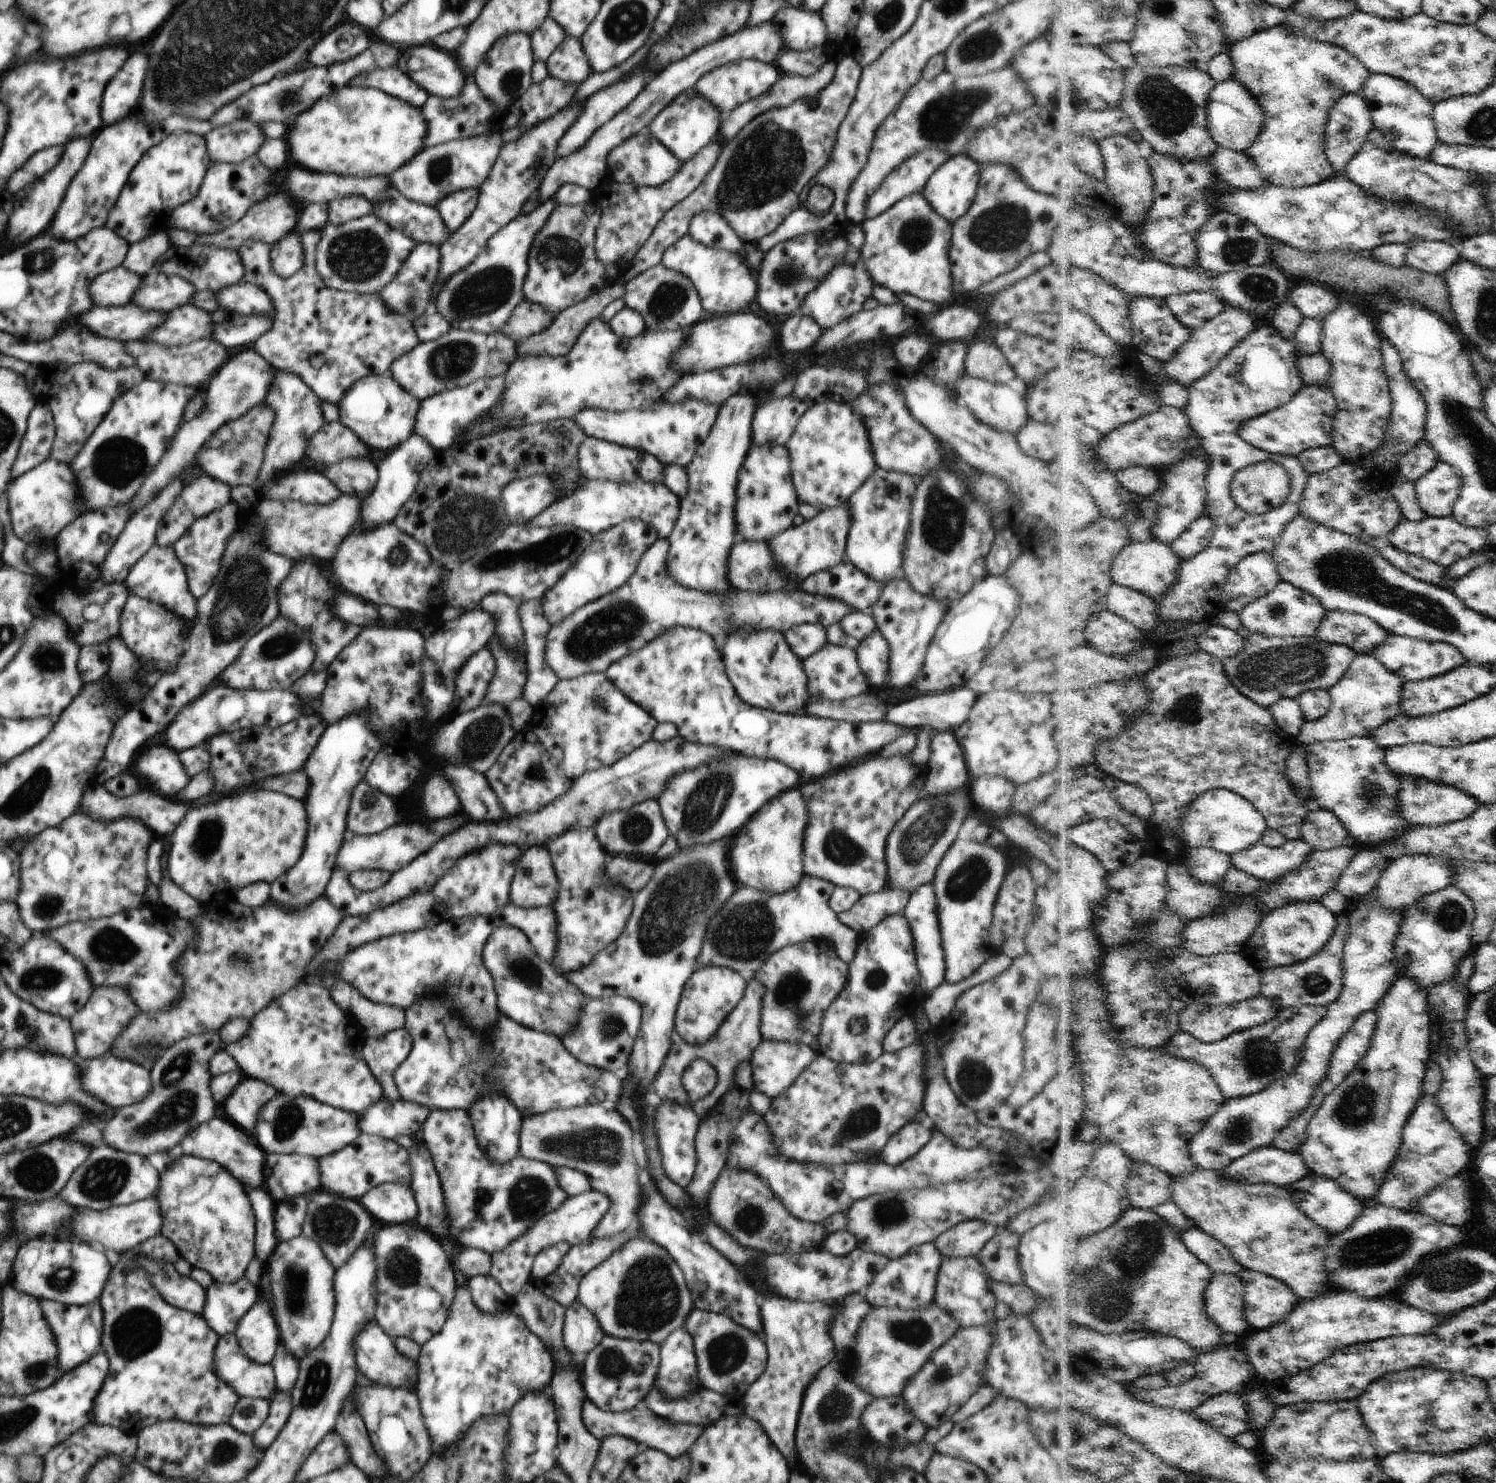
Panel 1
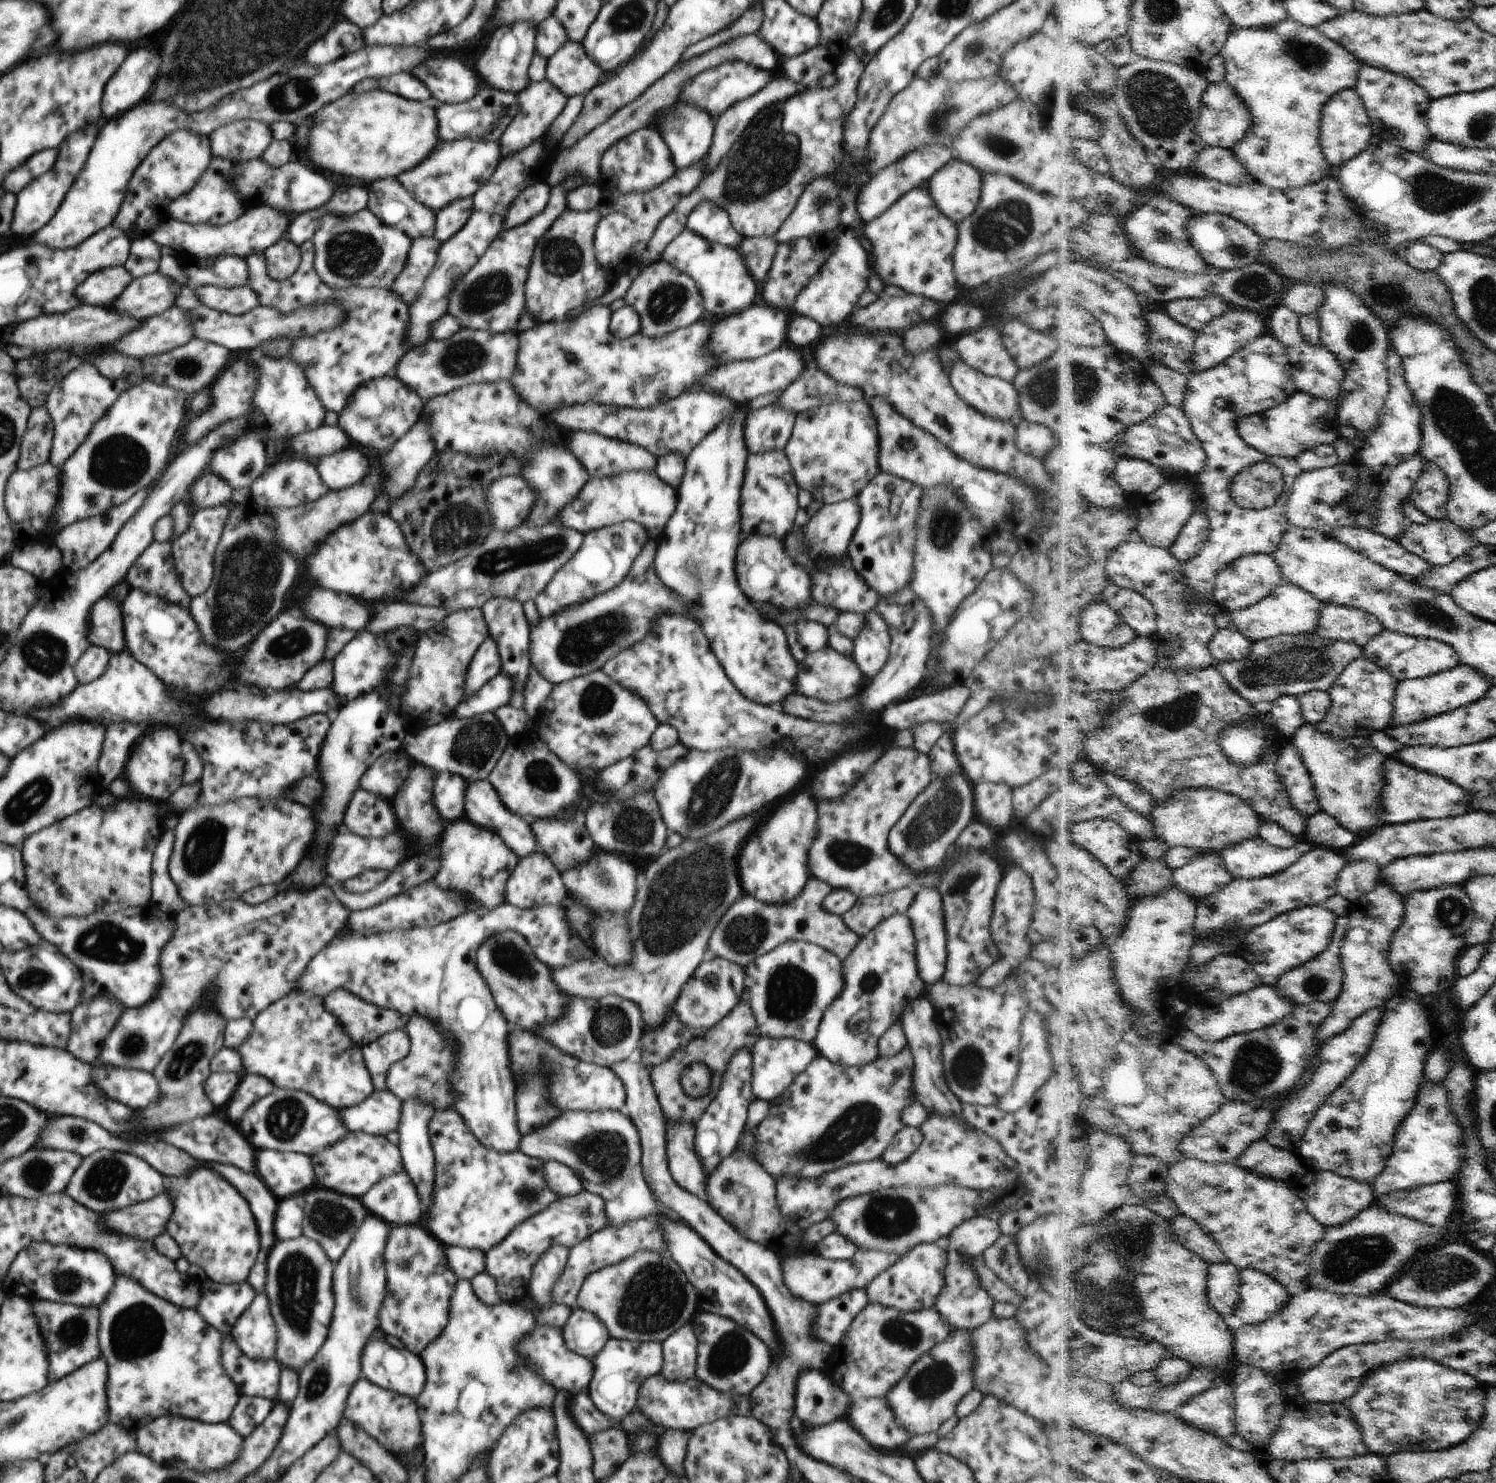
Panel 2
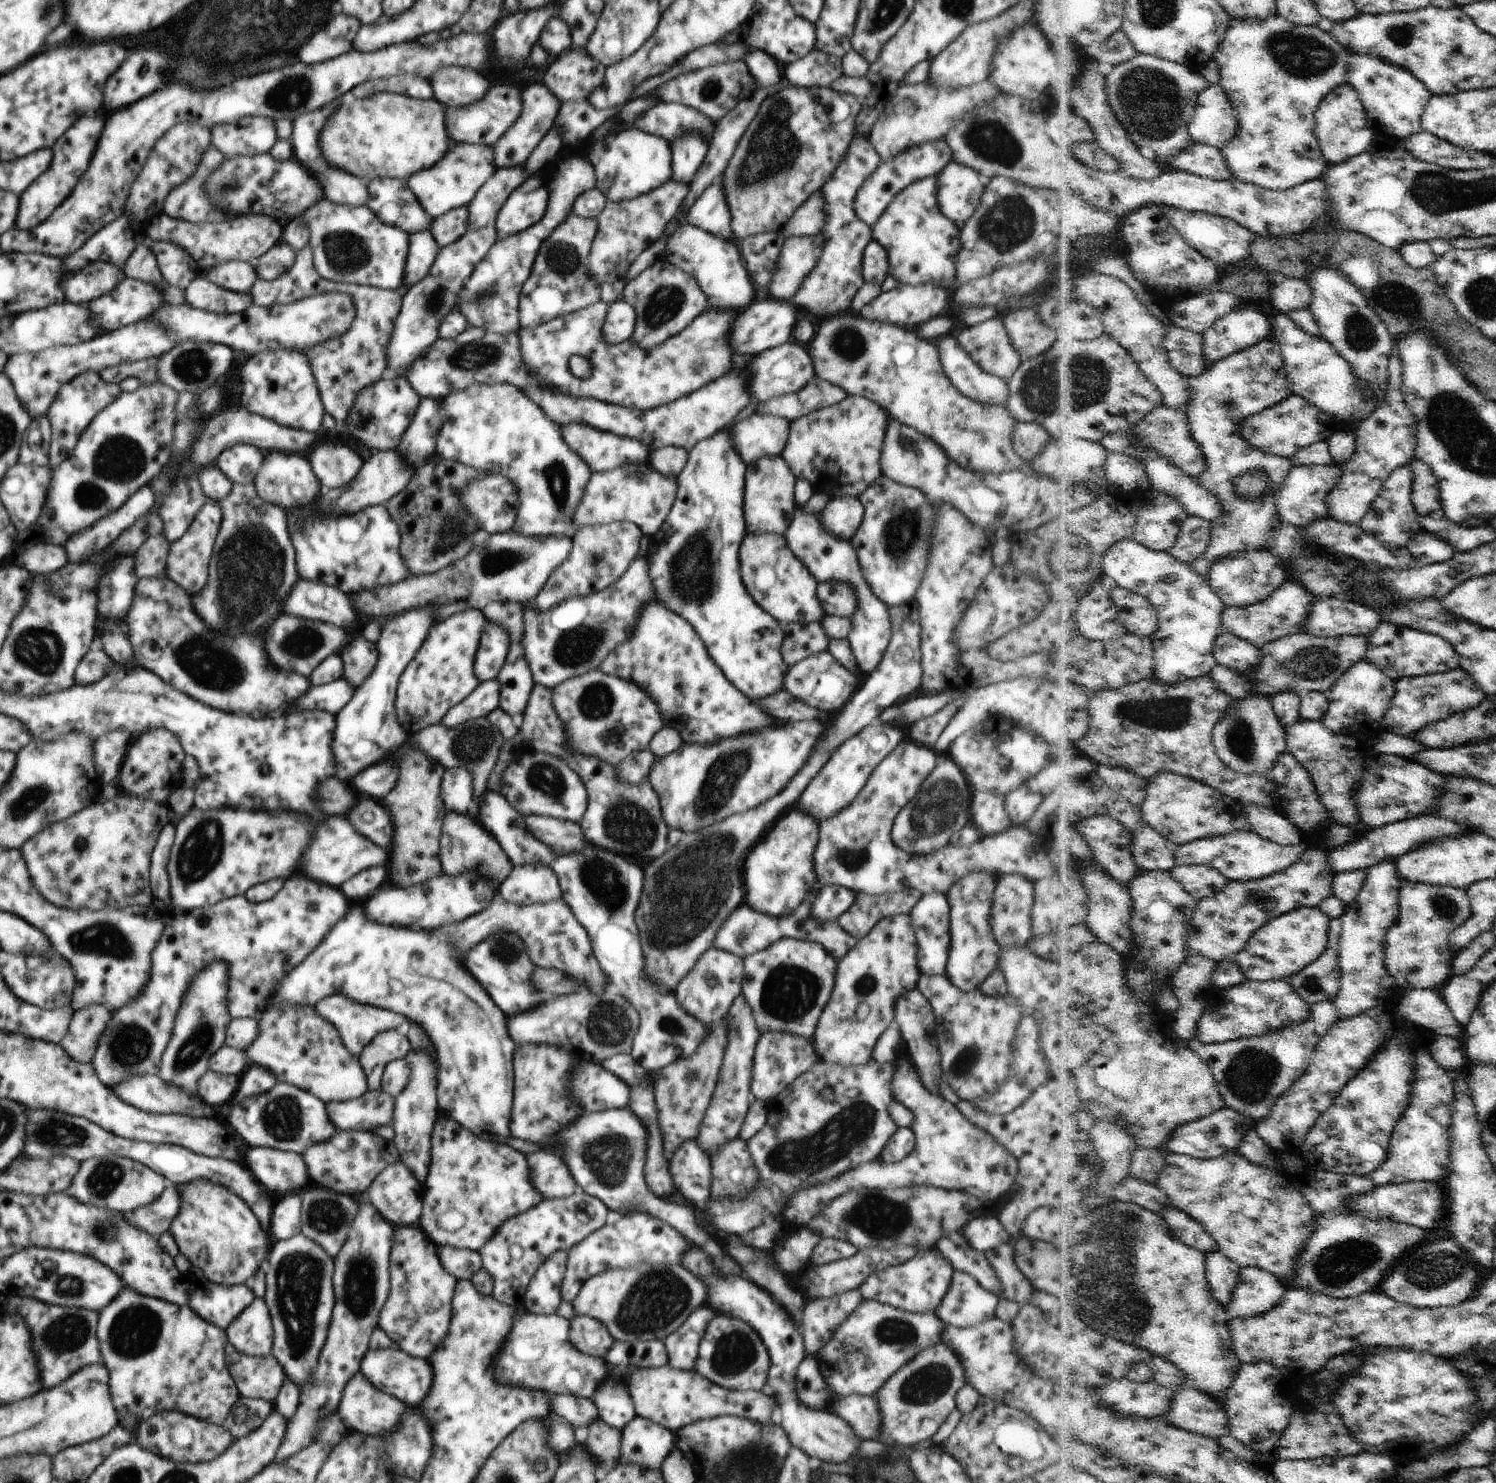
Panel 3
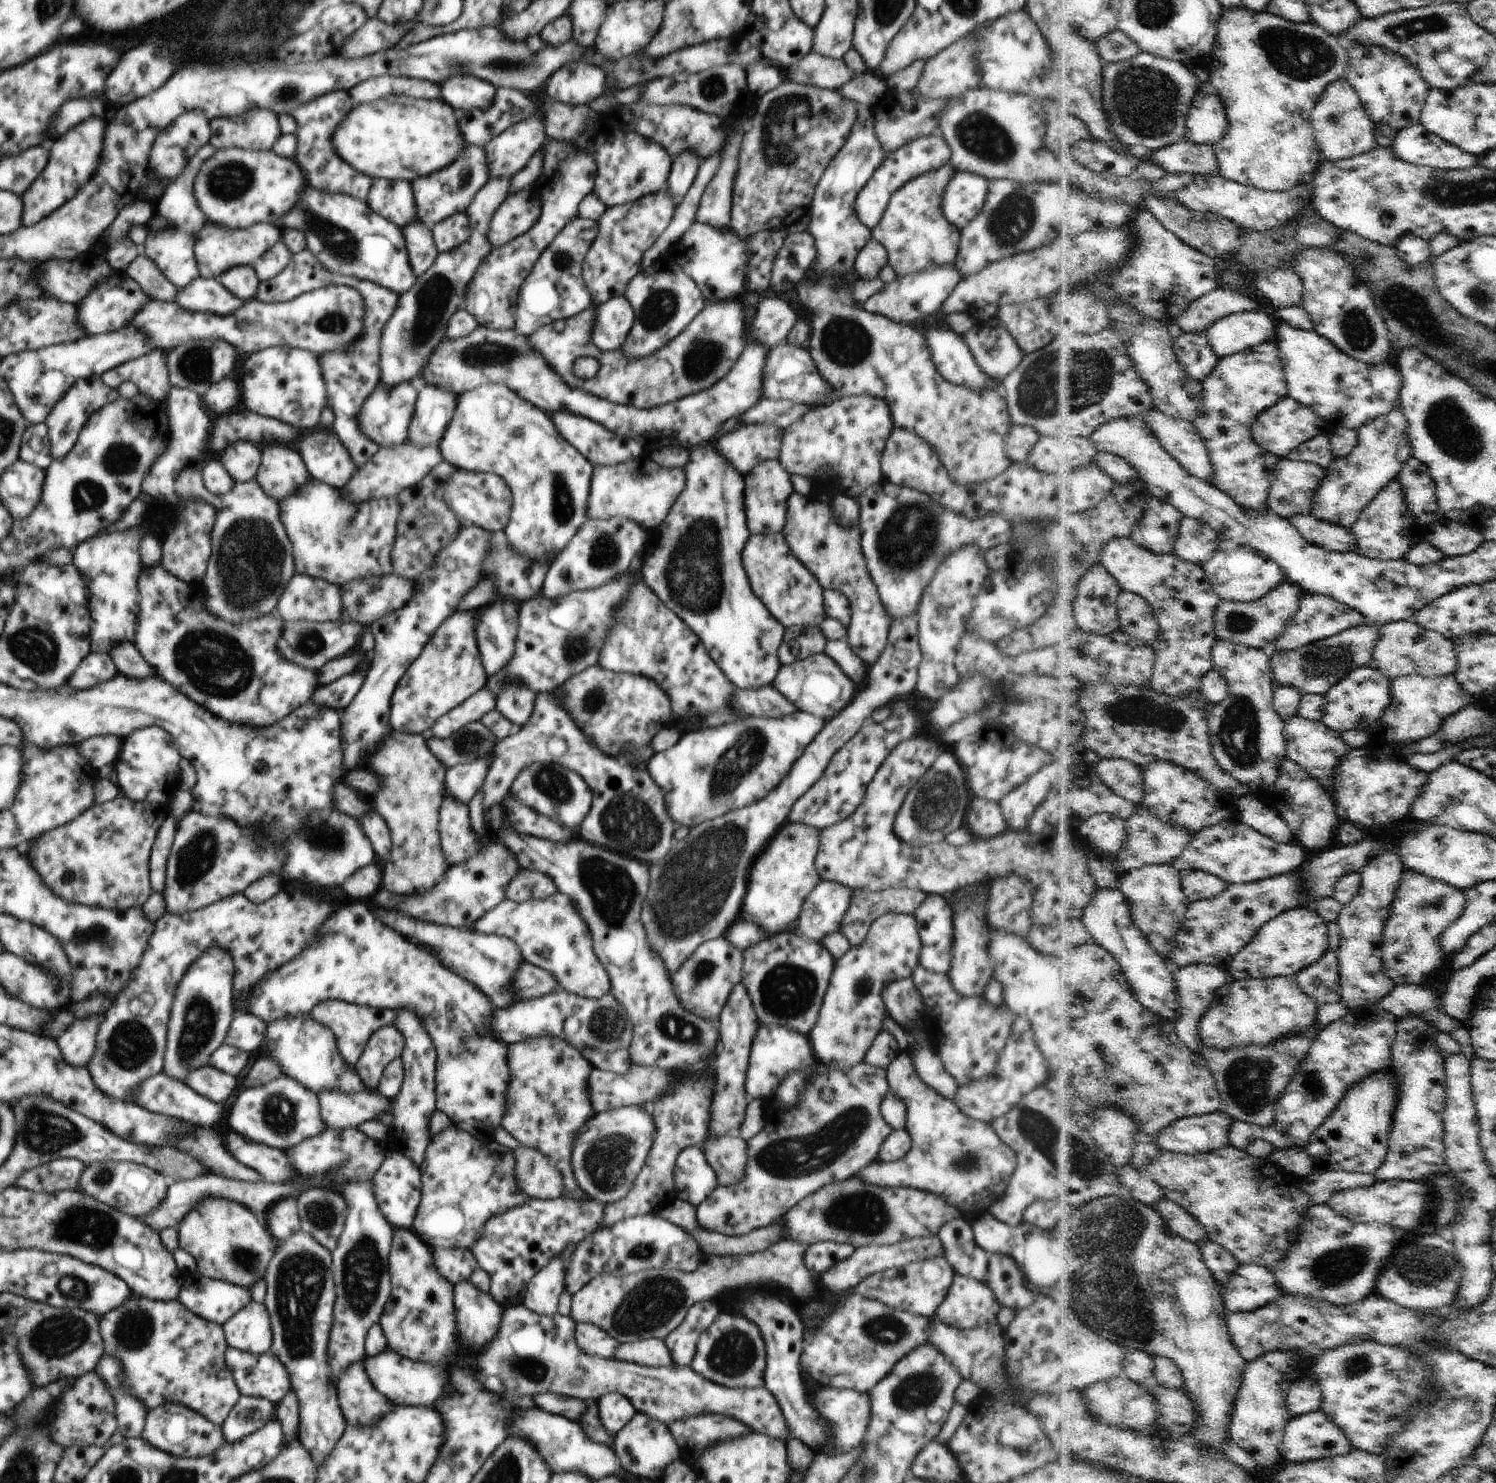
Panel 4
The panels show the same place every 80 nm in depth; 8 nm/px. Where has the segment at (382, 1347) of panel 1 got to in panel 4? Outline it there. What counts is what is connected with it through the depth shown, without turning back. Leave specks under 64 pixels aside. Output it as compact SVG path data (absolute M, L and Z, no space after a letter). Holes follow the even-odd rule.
M389 1348L376 1356L366 1356L364 1360L366 1374L372 1380L374 1388L382 1392L386 1398L390 1398L396 1406L400 1404L432 1406L434 1400L438 1400L444 1394L444 1388L448 1384L448 1374L442 1366L432 1366L426 1362L410 1362L408 1358L396 1354Z

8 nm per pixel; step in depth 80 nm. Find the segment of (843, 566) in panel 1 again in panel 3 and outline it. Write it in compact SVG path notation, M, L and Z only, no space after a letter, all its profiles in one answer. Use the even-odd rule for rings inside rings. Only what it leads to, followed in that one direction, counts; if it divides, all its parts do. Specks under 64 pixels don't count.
M817 581L817 597L825 615L851 617L857 609L857 596L850 583Z

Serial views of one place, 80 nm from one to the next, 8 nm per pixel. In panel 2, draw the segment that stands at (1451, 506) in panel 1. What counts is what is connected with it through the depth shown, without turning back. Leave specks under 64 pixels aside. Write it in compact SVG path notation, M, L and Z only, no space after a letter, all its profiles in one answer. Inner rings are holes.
M1430 461L1413 490L1412 501L1432 519L1446 519L1449 516L1451 485L1452 481L1446 470Z

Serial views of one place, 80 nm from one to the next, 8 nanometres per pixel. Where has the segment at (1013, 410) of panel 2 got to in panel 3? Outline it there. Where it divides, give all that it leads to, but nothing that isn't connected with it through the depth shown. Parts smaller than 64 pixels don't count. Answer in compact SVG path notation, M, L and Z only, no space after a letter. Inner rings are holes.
M955 333L936 343L944 374L970 400L987 405L1006 406L1009 397L1007 381L982 371L957 343Z

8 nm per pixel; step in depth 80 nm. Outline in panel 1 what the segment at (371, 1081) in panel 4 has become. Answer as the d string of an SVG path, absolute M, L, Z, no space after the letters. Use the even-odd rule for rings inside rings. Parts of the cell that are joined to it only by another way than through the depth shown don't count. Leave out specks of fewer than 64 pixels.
M404 1028L387 1032L381 1037L365 1039L363 1057L372 1074L378 1079L384 1098L388 1102L402 1100L393 1074L411 1053L413 1045L411 1034Z

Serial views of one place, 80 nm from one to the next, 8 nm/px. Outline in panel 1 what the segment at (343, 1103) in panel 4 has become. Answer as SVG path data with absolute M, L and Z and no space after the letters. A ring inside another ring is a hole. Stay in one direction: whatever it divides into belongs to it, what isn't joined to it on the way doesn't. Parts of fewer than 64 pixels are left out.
M385 1098L374 1103L359 1116L362 1133L395 1139L406 1134L420 1134L420 1130L432 1112L426 1105L412 1101L388 1102Z

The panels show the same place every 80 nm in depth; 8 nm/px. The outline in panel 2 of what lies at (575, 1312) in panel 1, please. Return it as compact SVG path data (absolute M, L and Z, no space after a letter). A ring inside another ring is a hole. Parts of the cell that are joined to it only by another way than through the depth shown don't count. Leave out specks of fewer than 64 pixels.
M576 1306L568 1317L562 1330L568 1350L591 1359L595 1357L610 1338L603 1322L590 1311Z

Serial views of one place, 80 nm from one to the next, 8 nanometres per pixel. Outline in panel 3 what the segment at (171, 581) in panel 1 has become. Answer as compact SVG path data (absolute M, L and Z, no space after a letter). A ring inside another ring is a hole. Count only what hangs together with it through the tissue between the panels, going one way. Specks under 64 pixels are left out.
M164 534L149 536L146 544L134 554L134 570L140 579L166 577L167 558L171 544Z

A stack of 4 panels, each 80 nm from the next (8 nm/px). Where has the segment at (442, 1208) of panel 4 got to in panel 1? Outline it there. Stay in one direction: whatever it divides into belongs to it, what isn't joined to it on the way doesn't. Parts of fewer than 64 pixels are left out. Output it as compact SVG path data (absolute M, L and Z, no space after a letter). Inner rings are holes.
M434 1109L420 1130L420 1138L429 1150L440 1177L451 1235L460 1242L460 1247L472 1247L492 1255L526 1234L531 1226L553 1213L569 1196L557 1183L555 1167L548 1163L527 1159L520 1154L507 1163L492 1162L478 1146L475 1130L470 1126L473 1122L470 1122L470 1114L466 1110Z

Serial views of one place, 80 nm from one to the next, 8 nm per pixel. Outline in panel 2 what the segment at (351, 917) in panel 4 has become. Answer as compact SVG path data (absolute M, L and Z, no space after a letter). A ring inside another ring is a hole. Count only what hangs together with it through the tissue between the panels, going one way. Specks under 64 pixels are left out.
M502 903L493 909L486 910L476 910L468 911L466 914L462 914L462 916L458 916L458 918L454 918L454 920L450 920L450 922L444 922L444 924L440 924L440 926L434 926L434 928L424 928L424 930L405 930L405 931L386 931L379 933L372 933L370 936L368 934L358 936L356 938L356 934L354 936L350 936L350 938L334 938L310 964L308 964L308 968L306 968L306 972L304 972L304 976L300 978L300 982L298 982L298 986L302 988L302 990L308 990L308 992L312 992L312 994L316 994L316 996L326 996L328 992L334 992L338 989L346 989L349 990L353 995L359 996L363 1001L372 1003L373 1005L379 1006L383 1009L392 1009L400 1014L408 1014L408 1016L412 1016L414 1014L420 1014L423 1017L429 1018L431 1021L434 1020L440 1028L442 1028L442 1032L446 1032L450 1038L454 1038L456 1040L456 1044L458 1044L458 1056L456 1056L456 1070L452 1072L452 1084L454 1084L454 1088L456 1088L456 1104L452 1107L448 1107L450 1109L454 1109L462 1118L465 1120L465 1123L468 1125L468 1128L472 1131L472 1134L476 1136L476 1138L485 1146L492 1150L495 1150L498 1153L511 1153L519 1150L519 1144L521 1141L521 1132L518 1130L518 1122L516 1122L516 1104L514 1104L514 1084L512 1084L512 1074L510 1074L510 1056L508 1056L508 1042L506 1042L506 1036L508 1036L508 1024L506 1024L506 1020L504 1020L504 1016L500 1014L500 1010L498 1010L498 1006L494 1004L494 998L492 998L492 994L490 994L490 990L488 990L488 986L486 986L486 982L484 982L484 978L480 976L480 972L478 972L478 968L476 968L476 952L478 952L478 948L488 940L491 936L494 936L496 933L505 931L505 930L513 930L518 931L524 938L527 938L528 942L531 942L534 954L537 956L537 959L540 959L548 968L552 970L573 965L577 960L590 958L595 950L590 946L590 942L586 941L579 937L576 933L574 933L569 927L569 923L565 917L565 908L561 905L540 905L533 906L527 909L519 909L517 906L514 906L510 903Z

